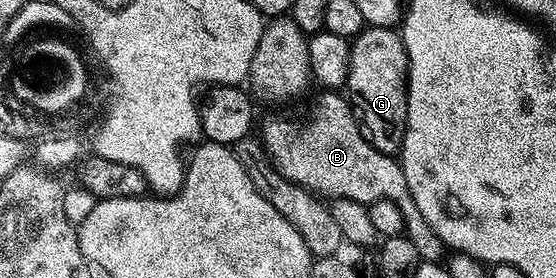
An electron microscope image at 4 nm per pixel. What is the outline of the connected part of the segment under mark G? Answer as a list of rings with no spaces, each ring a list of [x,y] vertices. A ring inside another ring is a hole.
[[[363,27],[350,43],[350,64],[344,91],[366,140],[385,155],[397,156],[402,150],[408,113],[407,78],[408,57],[401,34],[392,27]]]

